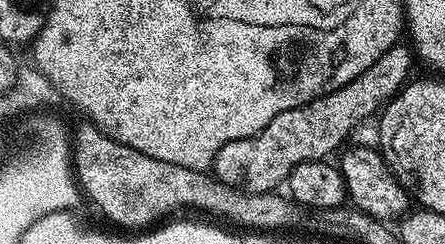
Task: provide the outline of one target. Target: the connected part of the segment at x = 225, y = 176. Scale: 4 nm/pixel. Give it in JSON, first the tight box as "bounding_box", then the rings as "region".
{"bounding_box":[214,44,414,193],"region":[[[407,44],[392,45],[390,51],[386,51],[386,55],[374,63],[374,67],[366,67],[362,75],[338,87],[338,91],[330,91],[309,105],[290,107],[290,111],[274,115],[274,119],[270,119],[270,123],[266,123],[258,135],[234,139],[223,145],[214,162],[214,176],[222,183],[247,193],[279,190],[298,163],[331,158],[331,153],[335,154],[345,144],[343,141],[351,135],[352,129],[358,128],[372,112],[375,114],[381,106],[391,101],[409,80],[412,61],[414,53]]]}

